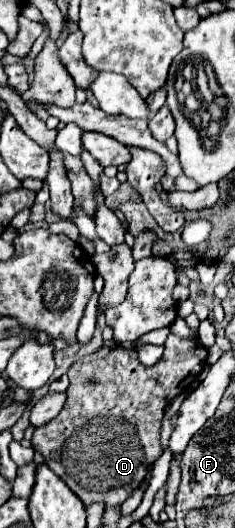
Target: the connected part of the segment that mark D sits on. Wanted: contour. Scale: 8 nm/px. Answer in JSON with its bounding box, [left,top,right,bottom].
[31,334,209,508]

